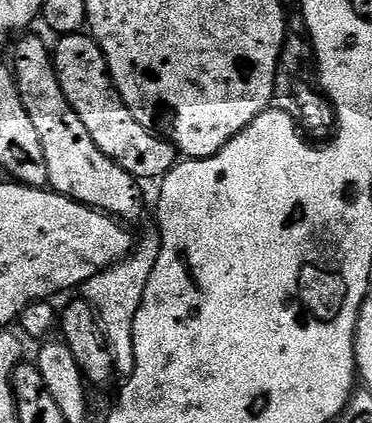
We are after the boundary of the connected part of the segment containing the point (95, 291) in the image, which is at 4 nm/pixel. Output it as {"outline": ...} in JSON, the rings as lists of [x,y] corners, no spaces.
{"outline":[[[152,230],[144,237],[139,237],[138,243],[124,259],[117,264],[90,278],[82,286],[83,299],[96,307],[100,314],[100,321],[112,342],[112,349],[116,355],[116,366],[121,373],[127,374],[134,366],[134,342],[132,341],[132,327],[134,318],[138,314],[138,306],[142,302],[142,294],[146,294],[146,282],[150,282],[150,274],[154,270],[154,262],[158,262],[160,253],[160,233]]]}

